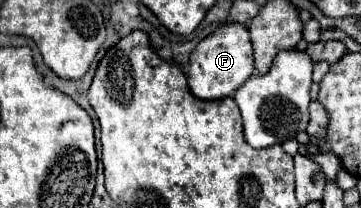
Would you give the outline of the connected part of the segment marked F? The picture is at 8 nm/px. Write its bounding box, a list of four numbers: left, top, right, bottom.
[187,23,253,99]

